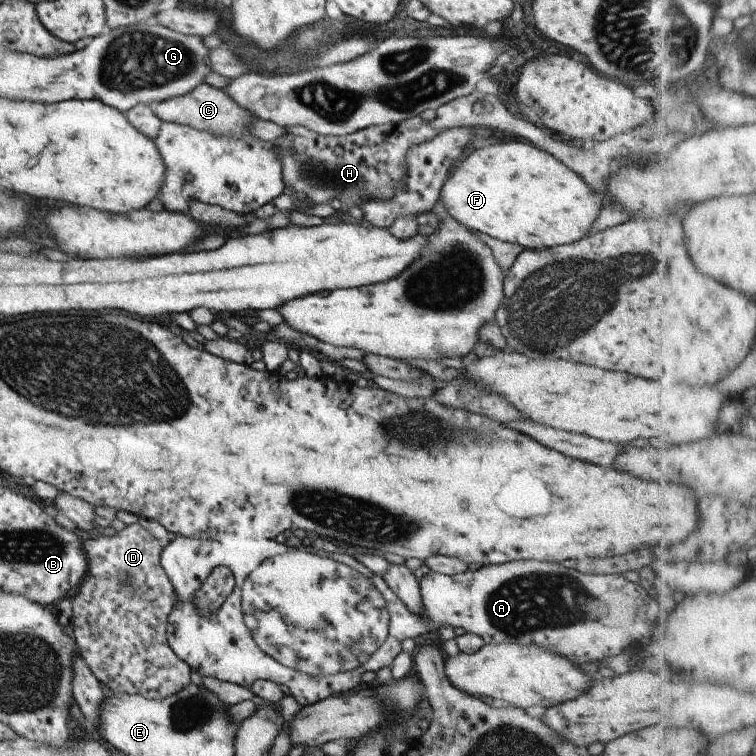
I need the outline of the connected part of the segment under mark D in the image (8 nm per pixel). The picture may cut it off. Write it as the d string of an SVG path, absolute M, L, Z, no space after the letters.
M132 523L125 525L121 530L117 531L112 536L108 537L91 537L84 535L81 538L80 545L86 558L86 571L82 581L78 584L76 594L71 598L71 620L69 629L74 636L74 644L78 648L79 655L83 659L83 662L88 666L91 674L102 684L103 688L109 693L113 694L130 694L139 695L146 699L161 700L175 694L183 687L191 684L189 681L190 668L180 659L175 656L175 653L169 648L166 641L166 620L170 610L174 606L176 600L176 594L174 588L166 577L165 571L160 563L160 552L162 547L155 537L151 536L143 527L138 523Z

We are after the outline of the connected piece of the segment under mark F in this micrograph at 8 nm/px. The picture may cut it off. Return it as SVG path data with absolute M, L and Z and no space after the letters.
M516 138L497 140L476 146L470 154L453 166L439 189L445 212L467 229L477 230L495 240L519 244L526 250L561 246L585 234L598 215L600 204L591 196L585 182L552 154Z

